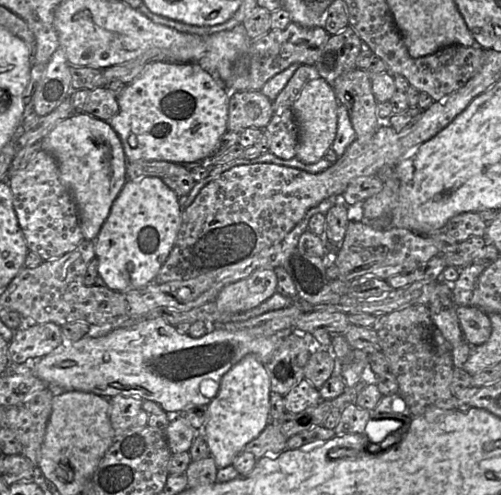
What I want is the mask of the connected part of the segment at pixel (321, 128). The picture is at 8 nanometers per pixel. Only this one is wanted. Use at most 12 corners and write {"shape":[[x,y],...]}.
{"shape":[[324,79],[308,81],[291,107],[296,158],[321,160],[337,132],[338,99]]}

